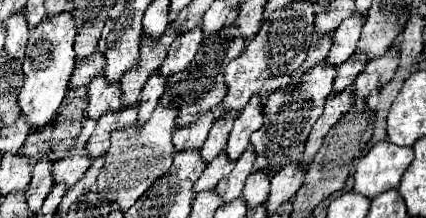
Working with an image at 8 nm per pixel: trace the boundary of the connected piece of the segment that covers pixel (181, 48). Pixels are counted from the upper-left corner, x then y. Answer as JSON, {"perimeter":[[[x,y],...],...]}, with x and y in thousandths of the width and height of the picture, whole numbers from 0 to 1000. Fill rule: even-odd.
{"perimeter":[[[467,124],[430,151],[430,161],[415,161],[415,179],[401,197],[392,261],[369,335],[392,362],[397,344],[411,344],[415,326],[434,326],[434,307],[444,307],[444,289],[453,280],[472,188],[477,188],[477,161],[472,161]]]}

